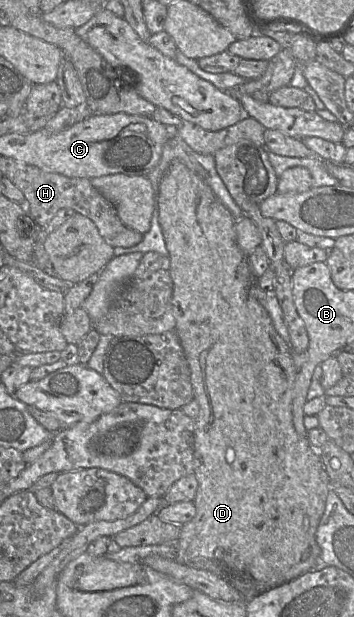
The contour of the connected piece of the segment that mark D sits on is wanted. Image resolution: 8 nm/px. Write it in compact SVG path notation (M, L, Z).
M174 161L167 172L163 175L158 192L158 208L159 208L159 223L162 229L163 237L165 240L166 248L169 252L170 259L170 274L173 280L173 296L172 296L172 304L173 304L173 313L176 319L175 332L177 333L182 348L184 350L190 372L191 372L191 383L194 391L194 399L199 404L199 414L195 421L195 431L194 431L194 475L198 481L198 488L196 492L196 496L194 499L194 504L196 507L196 515L195 517L181 525L179 539L177 540L176 547L179 553L179 559L194 559L194 558L206 558L208 560L212 560L218 563L226 572L231 574L235 574L234 579L242 580L243 582L247 582L252 584L256 591L259 593L269 590L271 588L280 586L284 583L292 581L301 575L310 572L316 569L320 565L320 547L316 542L316 530L320 523L320 520L325 511L325 504L327 495L330 490L330 479L328 474L322 464L321 458L317 450L315 450L309 443L307 437L303 437L299 435L293 424L293 414L292 414L292 401L293 401L293 388L295 384L296 374L298 369L295 366L292 357L292 348L290 345L280 336L280 334L276 331L273 321L267 312L267 310L260 304L260 302L253 295L253 286L257 283L257 279L253 277L252 265L249 260L249 256L245 254L241 248L239 247L236 241L236 232L235 232L235 221L236 219L233 217L231 212L225 207L222 202L216 197L213 193L210 186L194 171L189 169L184 163L179 161Z

